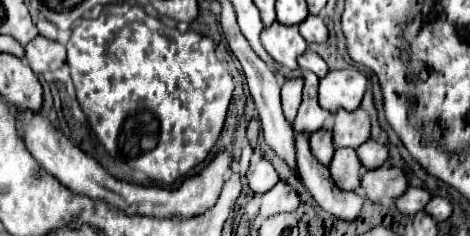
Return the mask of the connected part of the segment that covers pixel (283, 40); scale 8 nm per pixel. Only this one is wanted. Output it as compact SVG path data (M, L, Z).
M274 20L270 26L262 30L262 46L280 66L296 70L296 58L304 54L306 40L300 36L298 26L284 26L278 24L278 20Z

